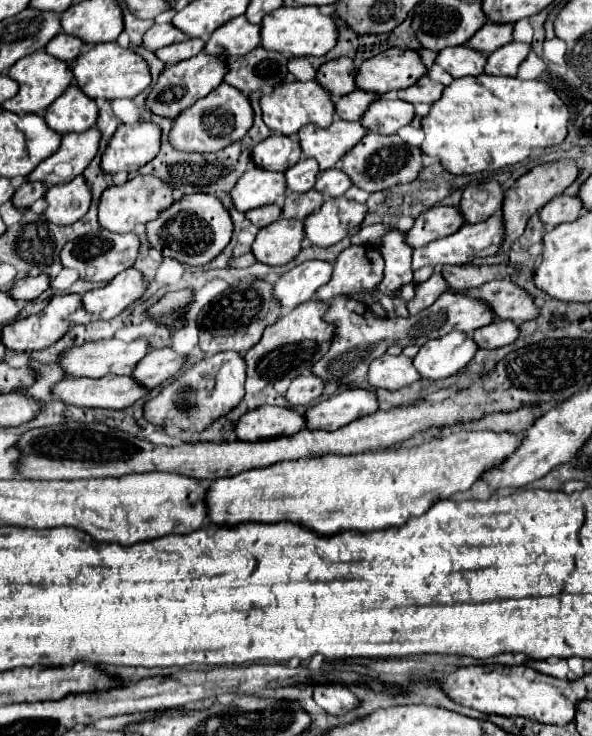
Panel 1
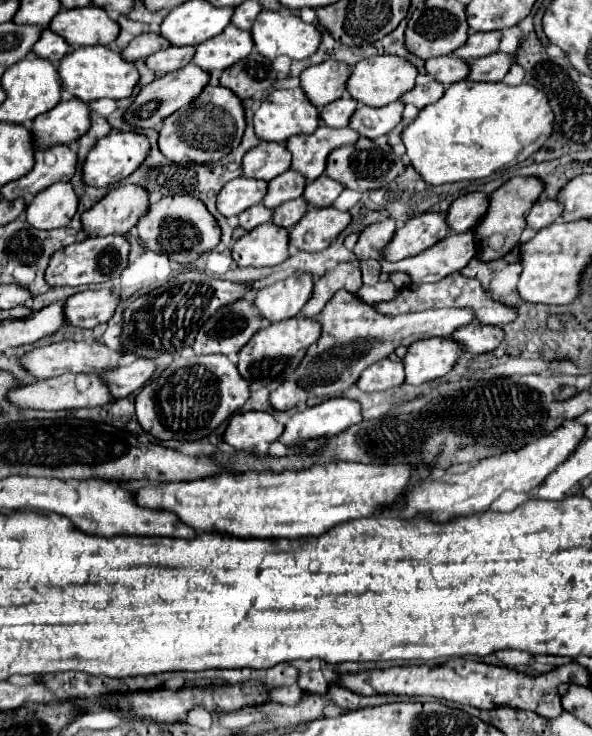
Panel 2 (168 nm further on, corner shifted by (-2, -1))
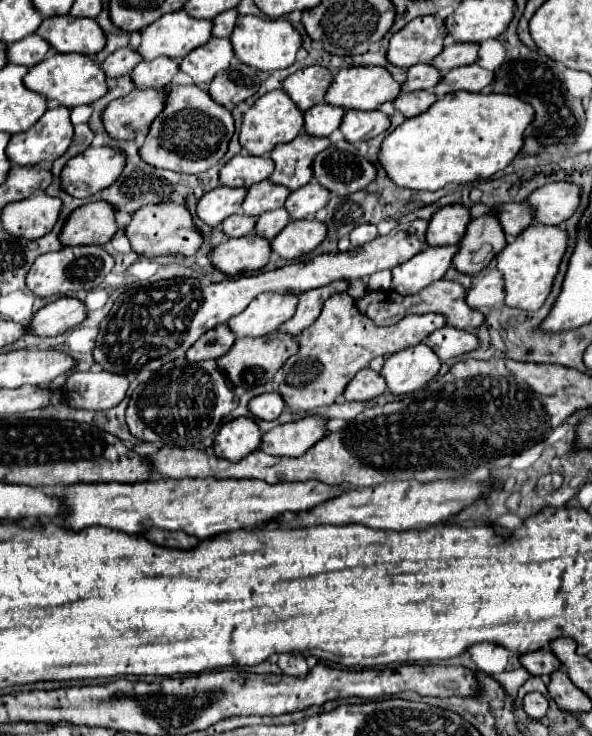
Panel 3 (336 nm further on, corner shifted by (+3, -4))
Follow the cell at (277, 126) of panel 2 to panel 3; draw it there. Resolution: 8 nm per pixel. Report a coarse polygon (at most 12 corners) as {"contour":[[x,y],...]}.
{"contour":[[270,91],[244,113],[240,145],[270,153],[302,131],[302,111]]}

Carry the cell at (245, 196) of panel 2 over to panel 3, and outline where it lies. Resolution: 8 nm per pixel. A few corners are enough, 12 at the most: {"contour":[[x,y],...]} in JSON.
{"contour":[[216,187],[196,205],[196,215],[216,227],[240,211],[246,189]]}

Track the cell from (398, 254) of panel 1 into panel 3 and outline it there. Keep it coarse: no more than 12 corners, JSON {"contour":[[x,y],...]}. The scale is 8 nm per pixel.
{"contour":[[358,225],[350,233],[350,243],[368,243],[376,237],[374,225]]}

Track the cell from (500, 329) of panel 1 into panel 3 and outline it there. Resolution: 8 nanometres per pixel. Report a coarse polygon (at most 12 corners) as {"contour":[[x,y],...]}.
{"contour":[[442,327],[424,343],[446,361],[472,351],[476,335]]}

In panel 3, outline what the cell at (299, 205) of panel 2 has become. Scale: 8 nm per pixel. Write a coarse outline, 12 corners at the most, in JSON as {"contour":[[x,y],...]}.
{"contour":[[286,209],[256,219],[254,233],[272,241],[288,223]]}

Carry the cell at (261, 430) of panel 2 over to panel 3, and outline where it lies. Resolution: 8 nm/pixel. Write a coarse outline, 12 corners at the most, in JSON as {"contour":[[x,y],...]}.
{"contour":[[232,419],[214,439],[214,455],[240,461],[258,449],[252,419]]}

